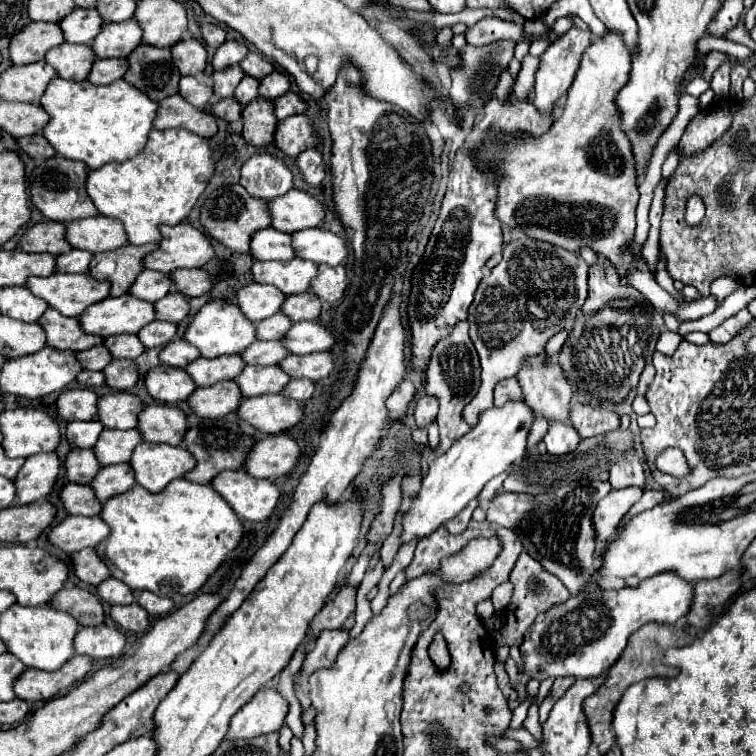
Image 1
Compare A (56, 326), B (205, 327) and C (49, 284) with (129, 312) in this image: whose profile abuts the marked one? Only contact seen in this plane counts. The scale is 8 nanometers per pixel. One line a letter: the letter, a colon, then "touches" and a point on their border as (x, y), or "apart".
A: touches (88, 331)
B: apart
C: touches (93, 304)

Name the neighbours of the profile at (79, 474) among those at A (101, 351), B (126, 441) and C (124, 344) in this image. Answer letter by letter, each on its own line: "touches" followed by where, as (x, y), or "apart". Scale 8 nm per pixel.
A: apart
B: touches (96, 456)
C: apart

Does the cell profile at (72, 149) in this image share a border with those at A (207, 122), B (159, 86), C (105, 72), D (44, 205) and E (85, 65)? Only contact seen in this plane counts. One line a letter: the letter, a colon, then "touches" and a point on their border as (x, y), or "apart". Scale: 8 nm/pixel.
A: touches (156, 114)
B: touches (140, 89)
C: touches (105, 84)
D: touches (74, 160)
E: touches (71, 79)

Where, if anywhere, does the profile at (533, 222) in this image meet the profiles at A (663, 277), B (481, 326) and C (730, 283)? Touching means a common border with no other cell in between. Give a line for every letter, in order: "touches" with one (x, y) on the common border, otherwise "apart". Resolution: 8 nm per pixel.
A: touches (666, 290)
B: touches (552, 244)
C: touches (714, 298)

